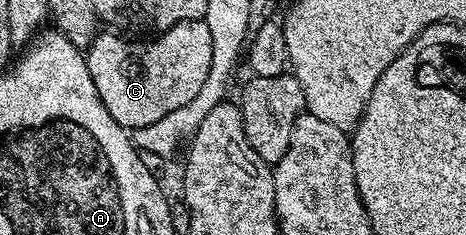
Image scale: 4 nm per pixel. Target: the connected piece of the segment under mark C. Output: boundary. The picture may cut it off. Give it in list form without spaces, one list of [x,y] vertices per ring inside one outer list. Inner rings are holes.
[[[204,18],[173,25],[167,31],[148,38],[151,39],[148,43],[130,43],[127,39],[103,34],[96,34],[90,47],[86,48],[85,58],[89,65],[89,77],[93,77],[93,85],[97,85],[97,93],[105,109],[109,109],[109,117],[113,117],[113,121],[117,121],[122,127],[134,129],[152,125],[165,114],[188,105],[189,101],[197,97],[201,85],[205,84],[212,60],[213,44],[209,25]]]

